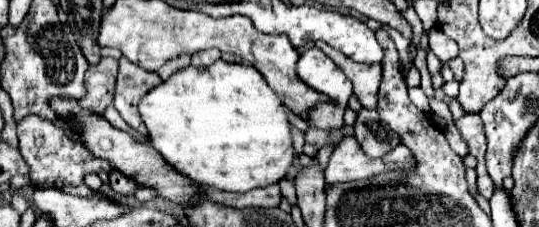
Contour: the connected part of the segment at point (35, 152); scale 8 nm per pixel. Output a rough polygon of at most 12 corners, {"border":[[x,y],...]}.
{"border":[[51,119],[17,123],[31,179],[43,187],[81,185],[111,171]]}

